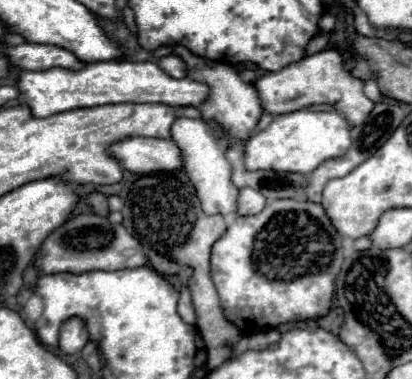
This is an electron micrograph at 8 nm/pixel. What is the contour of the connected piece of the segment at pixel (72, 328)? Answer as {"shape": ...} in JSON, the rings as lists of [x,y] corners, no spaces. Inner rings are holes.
{"shape":[[[69,318],[63,328],[61,328],[61,336],[59,336],[59,348],[63,354],[77,354],[85,348],[85,344],[89,342],[89,334],[85,324],[79,318]]]}

